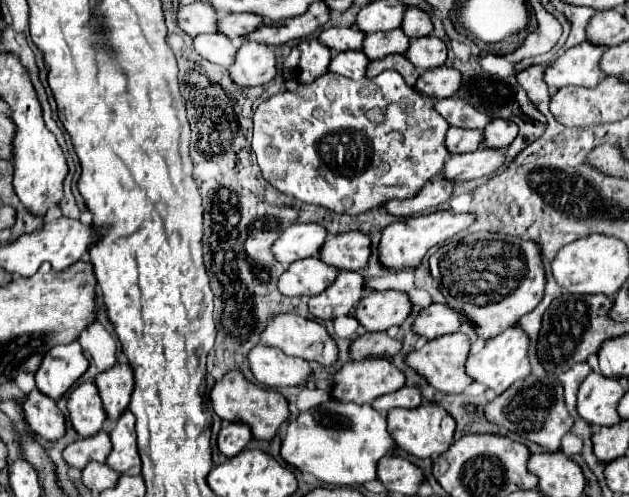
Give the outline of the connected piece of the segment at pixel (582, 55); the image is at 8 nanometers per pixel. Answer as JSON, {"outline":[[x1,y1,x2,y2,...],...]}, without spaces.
{"outline":[[583,41,571,49,567,49,557,61,553,61,545,71,545,81,551,91,557,91,565,85,581,85,595,87,601,77,599,59,607,47,595,45,591,41]]}

